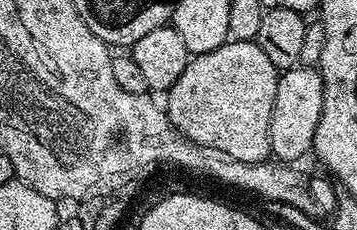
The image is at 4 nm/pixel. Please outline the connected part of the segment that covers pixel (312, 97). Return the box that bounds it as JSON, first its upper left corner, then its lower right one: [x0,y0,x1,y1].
[269,65,323,165]

